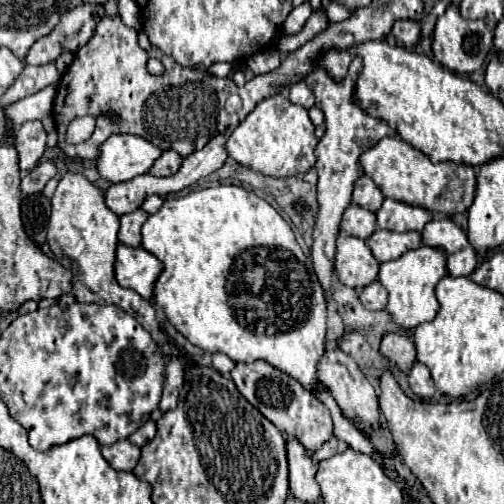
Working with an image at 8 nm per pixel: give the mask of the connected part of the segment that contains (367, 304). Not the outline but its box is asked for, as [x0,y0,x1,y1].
[360,280,388,310]

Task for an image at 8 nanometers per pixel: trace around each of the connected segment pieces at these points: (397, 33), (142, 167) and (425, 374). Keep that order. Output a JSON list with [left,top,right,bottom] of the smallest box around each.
[[390,20,420,48],[96,134,162,182],[408,362,436,398]]

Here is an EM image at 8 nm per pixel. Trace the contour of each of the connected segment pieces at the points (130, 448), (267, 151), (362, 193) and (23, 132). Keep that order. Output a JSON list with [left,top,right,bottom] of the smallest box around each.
[[102,440,140,470],[226,92,318,178],[352,174,384,212],[16,120,46,172]]

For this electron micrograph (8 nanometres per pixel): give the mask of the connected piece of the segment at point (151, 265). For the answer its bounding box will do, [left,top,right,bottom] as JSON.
[116,244,162,300]

